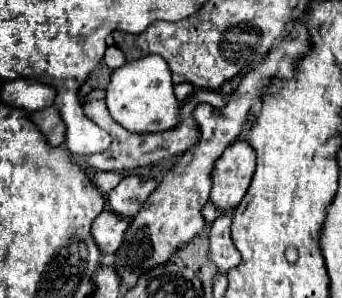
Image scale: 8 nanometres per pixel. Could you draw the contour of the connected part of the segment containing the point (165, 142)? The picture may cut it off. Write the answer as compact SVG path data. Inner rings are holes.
M198 90L192 98L188 98L182 104L182 124L170 132L156 132L156 134L130 134L124 128L120 128L120 124L116 124L116 120L112 120L112 116L108 116L108 108L104 100L88 100L84 104L84 114L96 122L100 128L104 128L108 134L112 134L112 146L102 152L102 154L94 154L90 158L84 158L86 166L94 166L96 170L134 170L138 166L152 166L162 162L164 158L176 156L186 152L188 148L194 146L196 140L200 140L200 130L196 128L196 120L192 120L192 112L198 104L210 104L214 108L222 108L226 104L226 98L222 94L210 92L210 90Z

